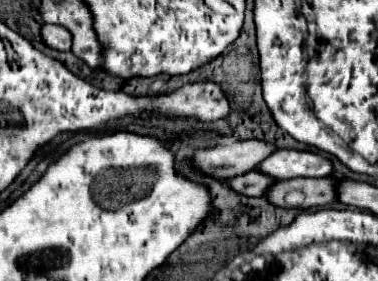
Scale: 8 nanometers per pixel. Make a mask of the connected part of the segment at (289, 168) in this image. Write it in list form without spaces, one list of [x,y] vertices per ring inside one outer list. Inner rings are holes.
[[[277,149],[265,161],[261,161],[255,171],[271,179],[293,179],[293,177],[327,177],[333,171],[331,161],[317,153]]]

